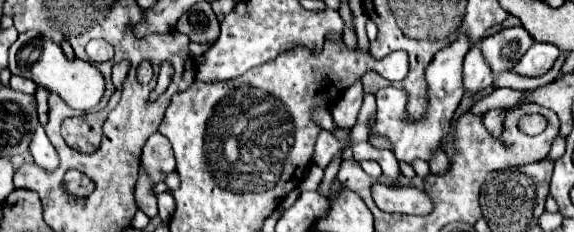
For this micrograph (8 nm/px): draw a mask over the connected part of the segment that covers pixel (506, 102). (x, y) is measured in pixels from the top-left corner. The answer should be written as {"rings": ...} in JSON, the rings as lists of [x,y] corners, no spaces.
{"rings":[[[497,88],[495,92],[491,92],[489,96],[485,96],[485,98],[481,98],[473,108],[471,108],[471,112],[473,114],[479,114],[479,116],[483,116],[487,110],[491,110],[491,108],[511,108],[511,106],[515,106],[517,102],[521,102],[521,100],[525,100],[527,98],[527,92],[523,92],[523,90],[511,90],[511,88]]]}

